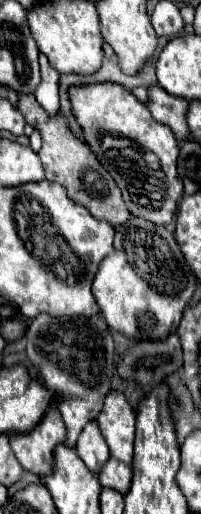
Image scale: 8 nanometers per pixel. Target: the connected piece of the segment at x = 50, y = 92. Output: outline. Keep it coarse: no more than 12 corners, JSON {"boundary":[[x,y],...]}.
{"boundary":[[39,54],[41,82],[37,102],[49,112],[59,110],[59,72]]}

